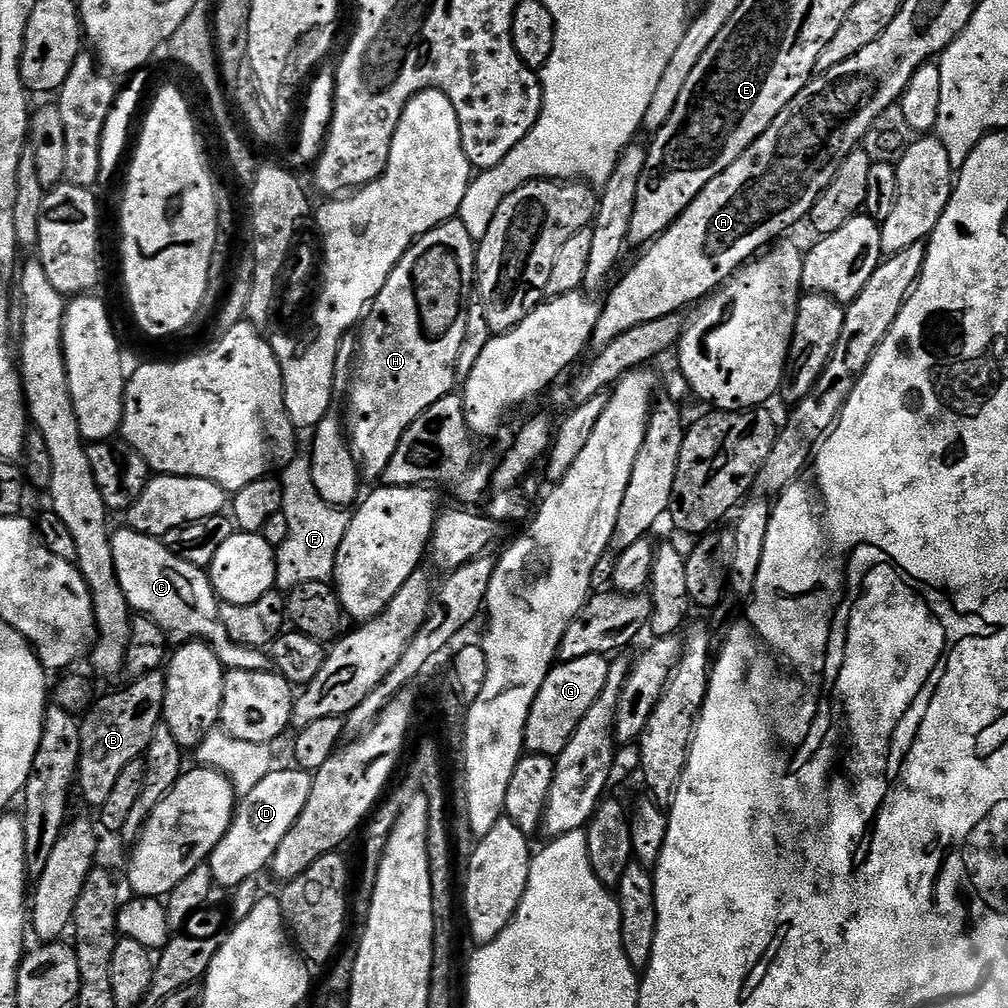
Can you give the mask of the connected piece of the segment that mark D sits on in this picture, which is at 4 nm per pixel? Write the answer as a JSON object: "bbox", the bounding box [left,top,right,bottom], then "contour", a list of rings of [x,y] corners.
{"bbox":[207,767,313,890],"contour":[[[291,767],[272,769],[250,794],[239,801],[231,826],[207,861],[213,883],[219,889],[234,890],[242,882],[255,879],[263,869],[265,871],[278,846],[302,814],[312,793],[313,775],[299,767]]]}

